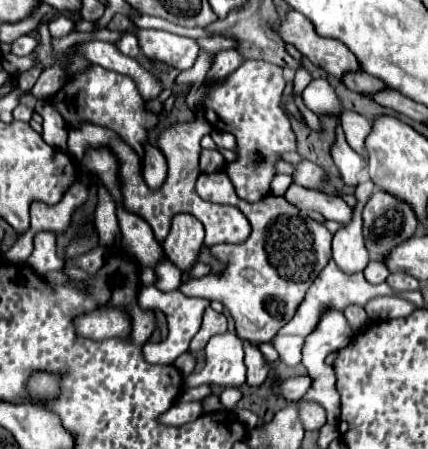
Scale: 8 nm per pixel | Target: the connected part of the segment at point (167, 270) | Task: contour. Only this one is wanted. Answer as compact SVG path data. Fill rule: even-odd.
M165 257L155 269L141 267L141 281L143 285L155 285L161 291L173 291L181 285L181 271Z

